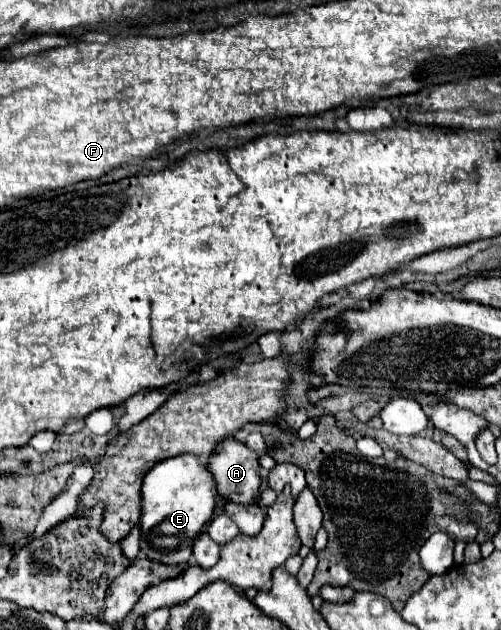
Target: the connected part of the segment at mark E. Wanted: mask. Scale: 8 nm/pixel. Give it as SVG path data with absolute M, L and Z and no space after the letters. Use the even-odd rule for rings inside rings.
M178 454L174 458L158 462L142 484L142 538L140 550L164 564L190 562L192 544L198 538L206 522L210 522L216 506L216 482L206 462L200 462L196 454Z

